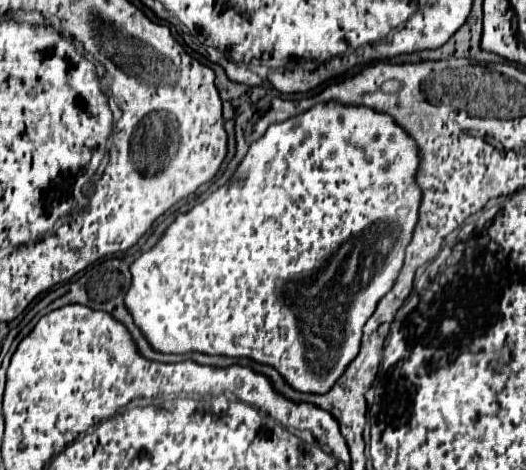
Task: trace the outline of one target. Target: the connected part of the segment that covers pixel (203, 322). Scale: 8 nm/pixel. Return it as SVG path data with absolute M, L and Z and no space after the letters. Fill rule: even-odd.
M329 102L329 106L313 106L307 112L293 116L291 120L285 120L281 124L273 124L267 128L267 132L257 142L251 144L245 160L239 164L237 172L233 174L233 178L227 186L221 186L205 202L201 202L195 208L191 208L189 212L181 214L177 218L177 222L173 224L173 230L169 230L171 234L167 232L155 244L155 248L141 254L131 264L133 282L131 282L131 288L125 296L125 304L129 306L137 326L147 336L149 344L159 352L165 352L165 354L169 354L169 352L177 352L177 354L181 354L181 352L205 352L205 354L225 354L225 356L233 356L233 358L249 356L255 362L275 366L293 388L297 388L301 392L325 394L325 390L329 390L333 386L333 382L343 374L345 366L357 356L365 322L375 312L375 304L391 290L391 286L397 278L397 272L403 264L405 246L409 244L413 226L417 222L417 210L419 210L419 200L421 200L421 192L417 190L417 184L415 184L417 166L419 166L419 152L417 152L415 142L393 122L393 118L389 118L387 114L375 112L371 108L333 106L333 102ZM343 244L347 244L345 262L349 260L349 264L351 264L349 276L345 276L345 280L347 280L345 292L341 292L341 286L343 286L341 278L343 276L339 276L339 274L343 274L345 262L339 264L337 270L333 270L335 274L329 276L329 282L323 280L323 276L321 276L325 272L325 266L331 260L331 256Z

